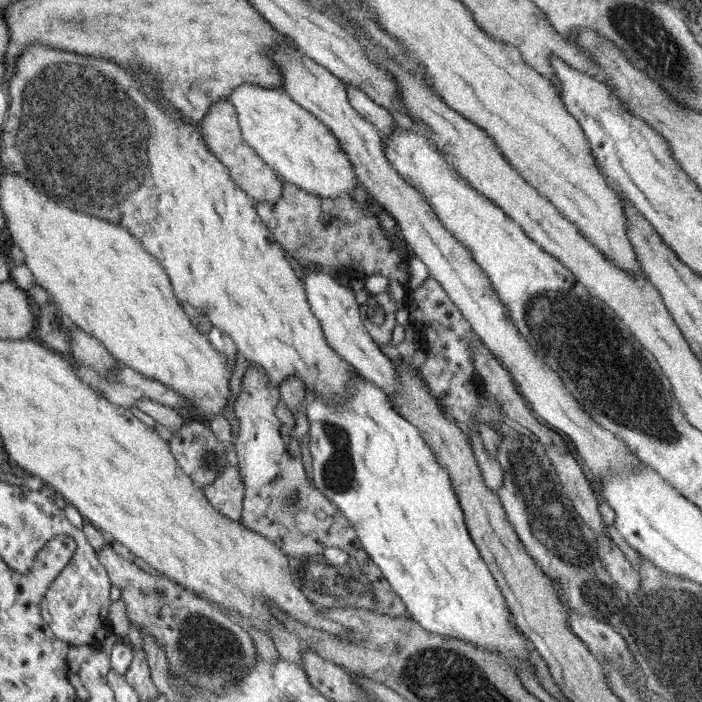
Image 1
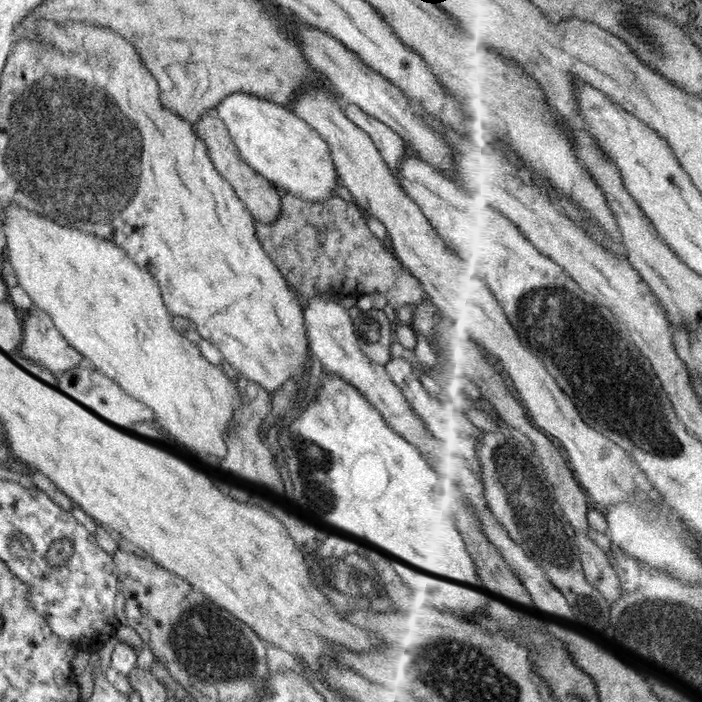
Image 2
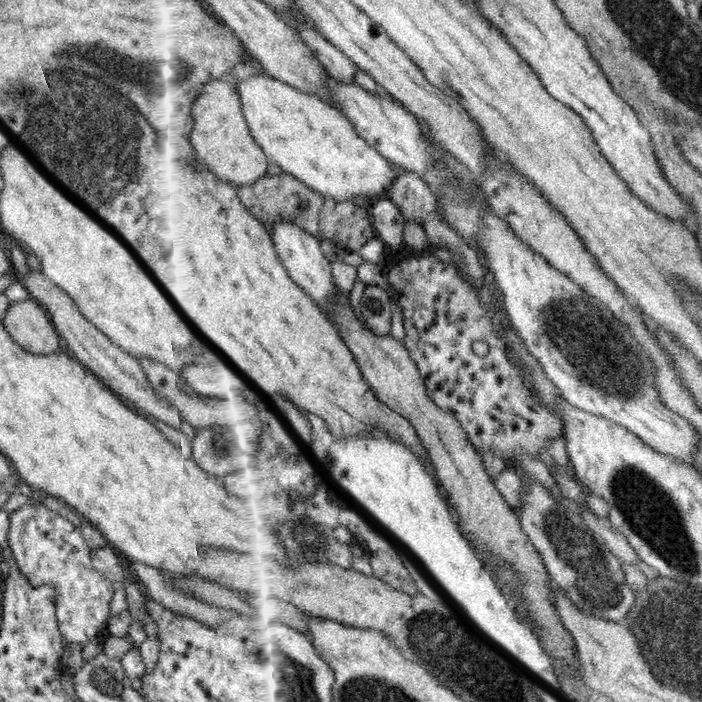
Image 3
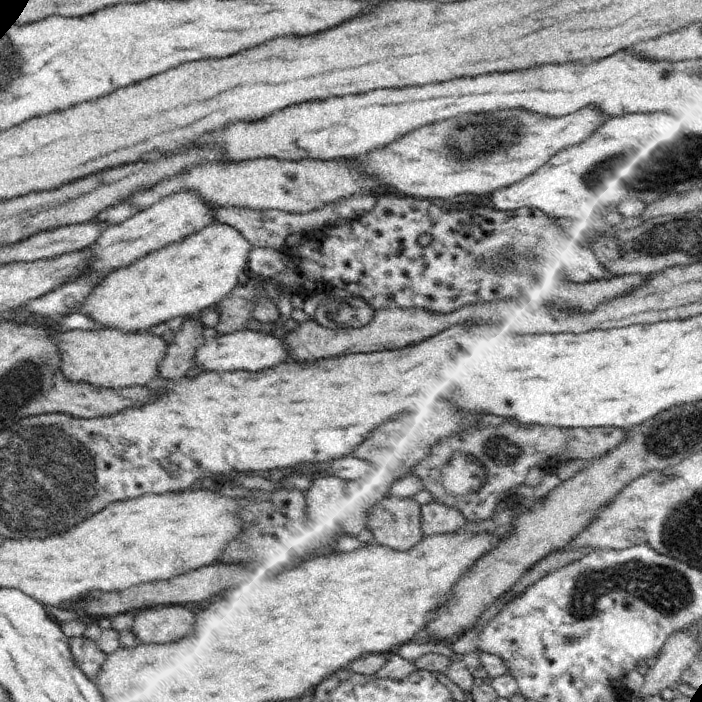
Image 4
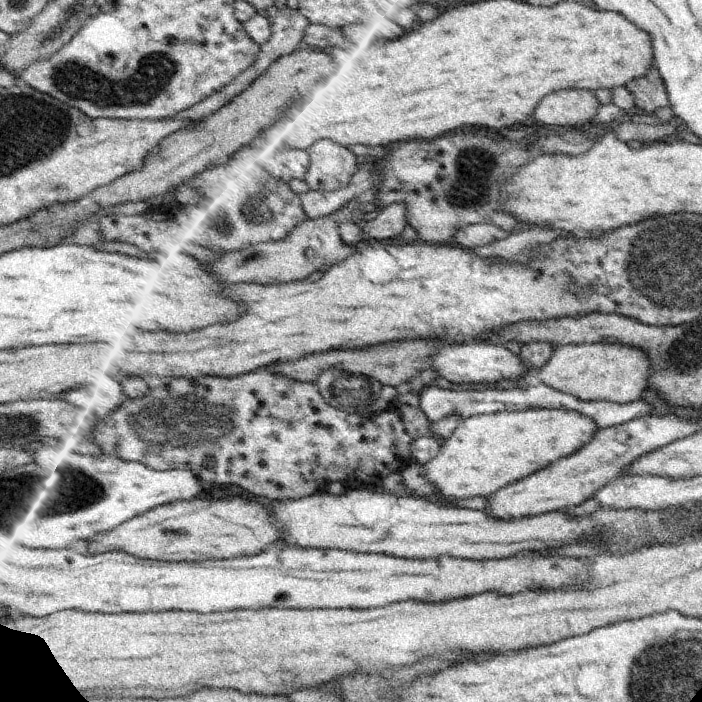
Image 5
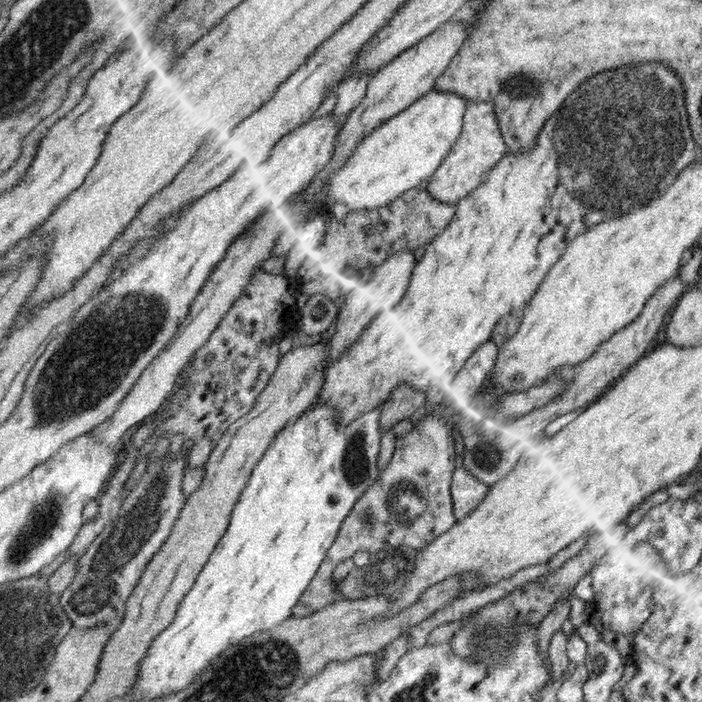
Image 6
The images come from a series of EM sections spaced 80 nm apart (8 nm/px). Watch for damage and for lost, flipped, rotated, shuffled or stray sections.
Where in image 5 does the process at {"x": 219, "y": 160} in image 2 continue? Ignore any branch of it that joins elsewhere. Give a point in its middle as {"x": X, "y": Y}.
{"x": 598, "y": 371}

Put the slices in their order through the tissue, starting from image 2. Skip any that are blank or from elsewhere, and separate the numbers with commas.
2, 1, 6, 3, 4, 5

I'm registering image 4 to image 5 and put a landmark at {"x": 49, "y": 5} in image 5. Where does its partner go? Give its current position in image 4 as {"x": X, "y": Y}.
{"x": 697, "y": 656}

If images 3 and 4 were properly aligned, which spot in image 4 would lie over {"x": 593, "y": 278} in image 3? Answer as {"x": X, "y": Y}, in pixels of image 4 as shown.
{"x": 417, "y": 107}

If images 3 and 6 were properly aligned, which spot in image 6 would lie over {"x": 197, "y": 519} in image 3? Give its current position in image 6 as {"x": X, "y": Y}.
{"x": 506, "y": 530}

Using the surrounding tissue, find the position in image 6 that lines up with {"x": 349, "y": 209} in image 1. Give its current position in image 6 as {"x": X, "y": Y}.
{"x": 356, "y": 214}

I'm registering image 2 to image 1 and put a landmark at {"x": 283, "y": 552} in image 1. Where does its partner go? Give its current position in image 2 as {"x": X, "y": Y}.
{"x": 292, "y": 540}

